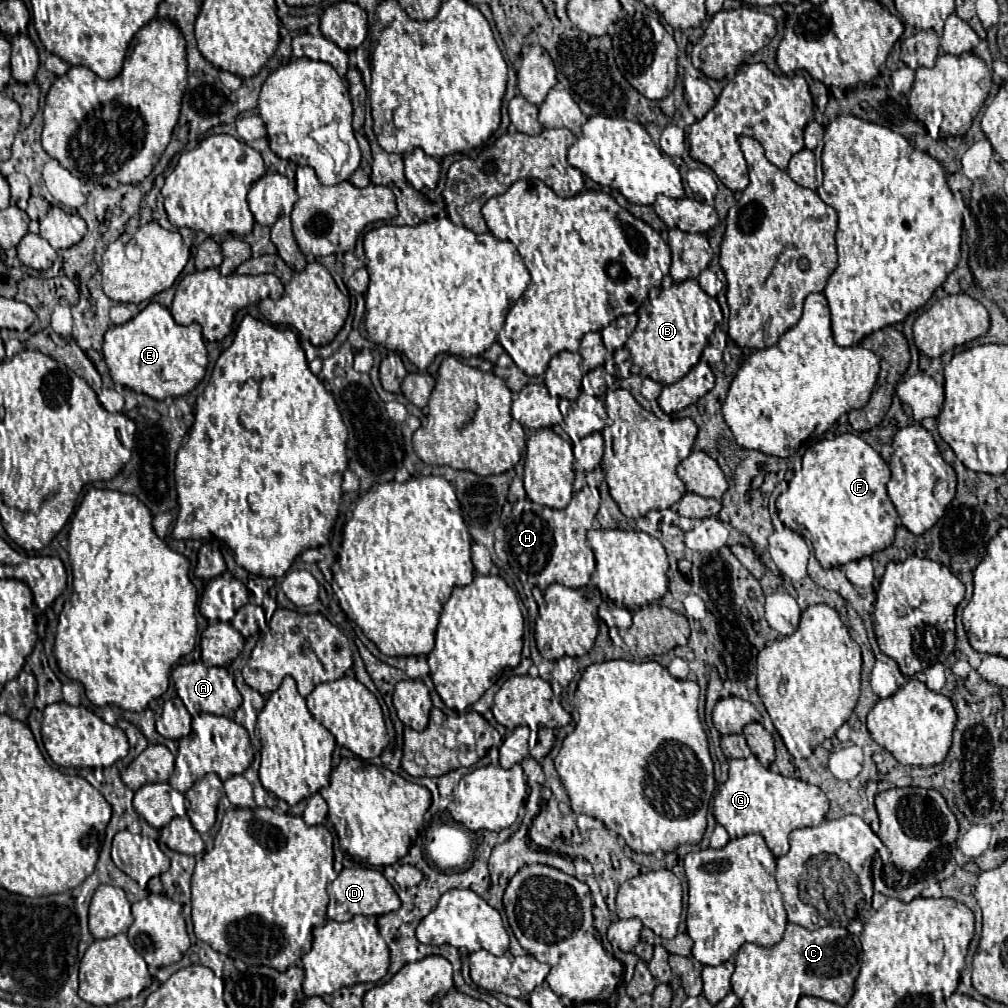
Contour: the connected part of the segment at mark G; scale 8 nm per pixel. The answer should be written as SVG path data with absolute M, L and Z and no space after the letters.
M751 754L749 758L733 758L729 762L729 778L715 796L715 818L731 838L745 834L761 834L775 858L789 852L789 832L807 826L819 826L829 810L825 792L797 778L787 778L761 766Z

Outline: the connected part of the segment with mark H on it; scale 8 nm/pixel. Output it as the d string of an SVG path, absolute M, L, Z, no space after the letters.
M589 486L573 494L573 500L563 510L543 508L529 498L517 500L507 524L509 566L517 578L521 582L529 582L529 586L537 586L539 590L545 590L553 582L569 588L585 586L595 570L595 556L585 540L585 534L593 524L600 503L599 491Z

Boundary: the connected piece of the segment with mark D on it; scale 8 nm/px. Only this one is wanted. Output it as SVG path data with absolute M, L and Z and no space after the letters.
M363 866L343 868L339 872L339 876L329 884L329 888L331 888L333 896L329 898L327 916L335 922L351 920L357 914L361 914L361 916L381 916L381 914L393 912L401 906L401 900L397 898L393 886L375 868L363 868Z

